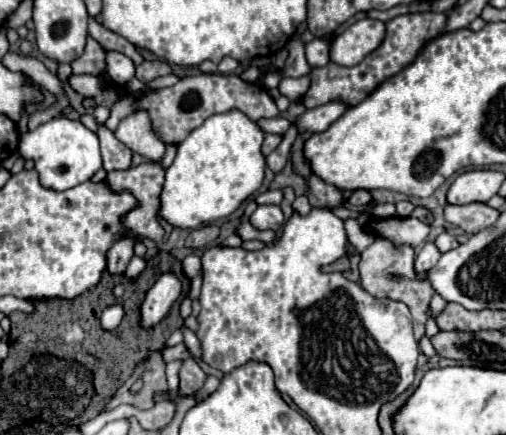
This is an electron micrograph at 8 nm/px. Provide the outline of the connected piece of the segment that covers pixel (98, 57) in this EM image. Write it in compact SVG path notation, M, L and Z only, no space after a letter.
M87 39L87 47L85 53L75 59L75 63L71 63L73 73L89 73L89 75L101 75L105 69L105 49L95 41L95 39Z

